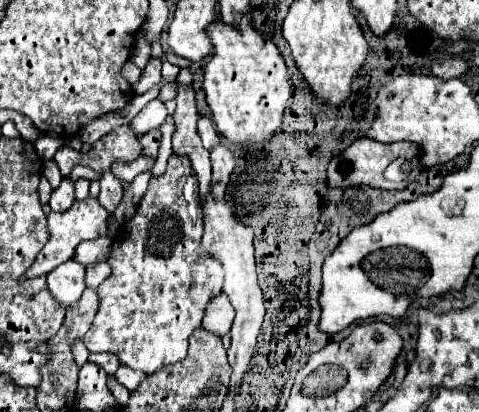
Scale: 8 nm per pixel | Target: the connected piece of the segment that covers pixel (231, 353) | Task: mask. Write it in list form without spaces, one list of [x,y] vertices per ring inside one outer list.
[[[210,192],[204,196],[204,238],[202,246],[212,252],[214,258],[218,258],[224,266],[224,292],[230,298],[236,318],[232,324],[232,346],[228,350],[228,362],[232,366],[232,380],[228,394],[236,394],[242,386],[244,374],[250,370],[250,360],[256,350],[256,338],[260,332],[260,326],[264,322],[264,300],[262,300],[262,290],[258,286],[256,278],[256,262],[254,262],[254,246],[252,246],[252,228],[244,226],[240,220],[236,220],[232,208],[228,202],[216,200]]]

